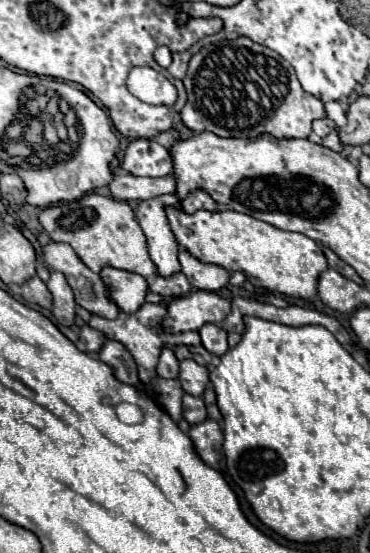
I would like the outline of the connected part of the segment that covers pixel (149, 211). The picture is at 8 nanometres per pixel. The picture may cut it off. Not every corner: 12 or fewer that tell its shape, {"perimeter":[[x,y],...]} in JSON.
{"perimeter":[[176,195],[142,201],[138,223],[162,277],[180,273],[180,247],[164,205]]}

